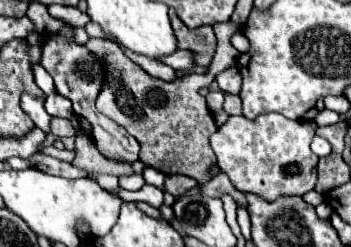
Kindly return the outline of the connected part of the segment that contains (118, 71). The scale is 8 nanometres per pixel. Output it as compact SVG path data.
M228 21L214 25L214 31L218 37L218 49L208 71L188 73L174 81L160 81L146 75L136 63L132 63L122 53L122 49L114 41L90 39L86 43L86 47L96 57L100 57L106 71L106 81L96 99L96 107L136 137L136 141L140 143L140 161L144 165L154 167L166 175L180 173L192 177L200 185L212 179L210 169L216 167L216 157L208 139L218 127L214 123L214 115L206 105L206 99L198 95L198 89L208 87L214 81L216 73L236 65L240 57L240 53L230 45L230 37L238 31L238 27L232 21Z

